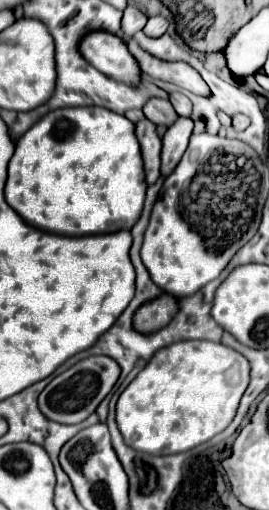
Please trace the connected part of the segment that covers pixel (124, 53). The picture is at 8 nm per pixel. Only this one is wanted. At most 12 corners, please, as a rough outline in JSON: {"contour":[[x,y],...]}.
{"contour":[[91,31],[79,51],[101,73],[139,83],[139,65],[117,35]]}

